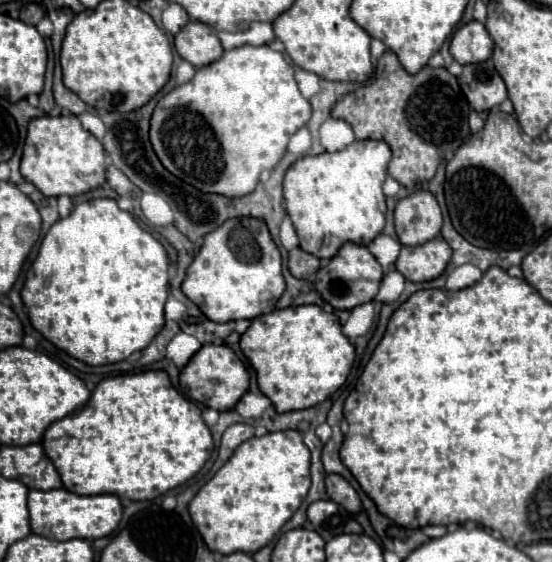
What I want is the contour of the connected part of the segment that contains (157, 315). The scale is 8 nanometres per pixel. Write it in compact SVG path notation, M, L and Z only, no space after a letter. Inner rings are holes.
M92 199L92 201L82 201L78 205L74 205L72 213L64 219L58 219L50 231L46 233L46 237L42 239L38 257L34 259L24 289L22 289L22 301L28 309L28 317L34 325L36 331L40 331L50 343L54 343L58 349L66 351L68 355L76 357L78 361L84 361L88 365L106 365L106 363L116 363L116 361L124 361L128 359L134 351L142 351L152 339L154 335L164 327L164 303L166 303L166 289L168 289L168 255L164 251L164 247L148 233L144 231L136 219L122 211L114 199Z

